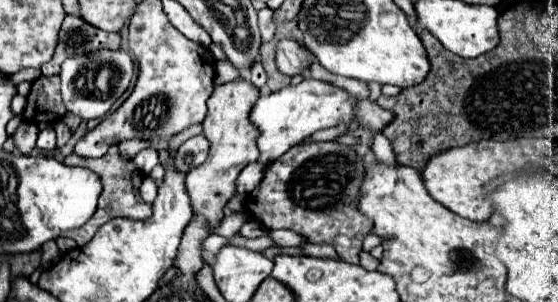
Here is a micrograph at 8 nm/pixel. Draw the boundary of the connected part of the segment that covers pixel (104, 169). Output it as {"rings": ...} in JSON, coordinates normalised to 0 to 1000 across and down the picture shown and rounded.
{"rings":[[[203,480],[188,520],[181,526],[145,526],[138,520],[134,507],[127,507],[124,520],[116,520],[113,533],[116,546],[124,553],[152,553],[167,573],[177,579],[181,606],[185,606],[185,632],[181,632],[181,652],[177,652],[177,685],[174,685],[174,705],[167,712],[167,725],[159,725],[159,738],[152,738],[149,752],[142,758],[131,758],[131,765],[113,765],[109,785],[124,785],[131,791],[142,818],[156,811],[167,778],[174,772],[174,758],[188,738],[188,732],[199,732],[199,725],[210,725],[210,719],[224,719],[224,725],[263,725],[271,712],[271,679],[256,672],[256,659],[249,652],[249,606],[246,606],[246,586],[249,586],[249,566],[238,553],[235,533],[220,526],[213,513],[213,493]]]}

